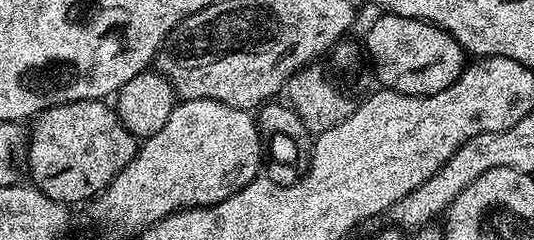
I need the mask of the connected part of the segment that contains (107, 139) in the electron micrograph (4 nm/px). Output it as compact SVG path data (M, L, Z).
M76 100L70 104L56 104L36 117L37 124L27 136L27 176L32 187L38 188L56 204L74 206L92 201L105 191L107 185L135 158L139 141L119 122L116 111L105 100Z

